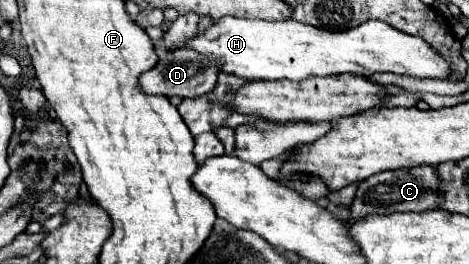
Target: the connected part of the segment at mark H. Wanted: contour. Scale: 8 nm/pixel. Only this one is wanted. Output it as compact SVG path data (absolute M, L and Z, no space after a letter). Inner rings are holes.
M225 16L221 22L211 24L205 34L197 34L189 40L187 46L219 60L223 64L223 72L245 80L305 80L311 76L333 76L345 72L361 76L393 72L431 80L451 78L449 62L423 38L403 34L379 20L369 20L343 32L329 32L295 20L267 22Z

